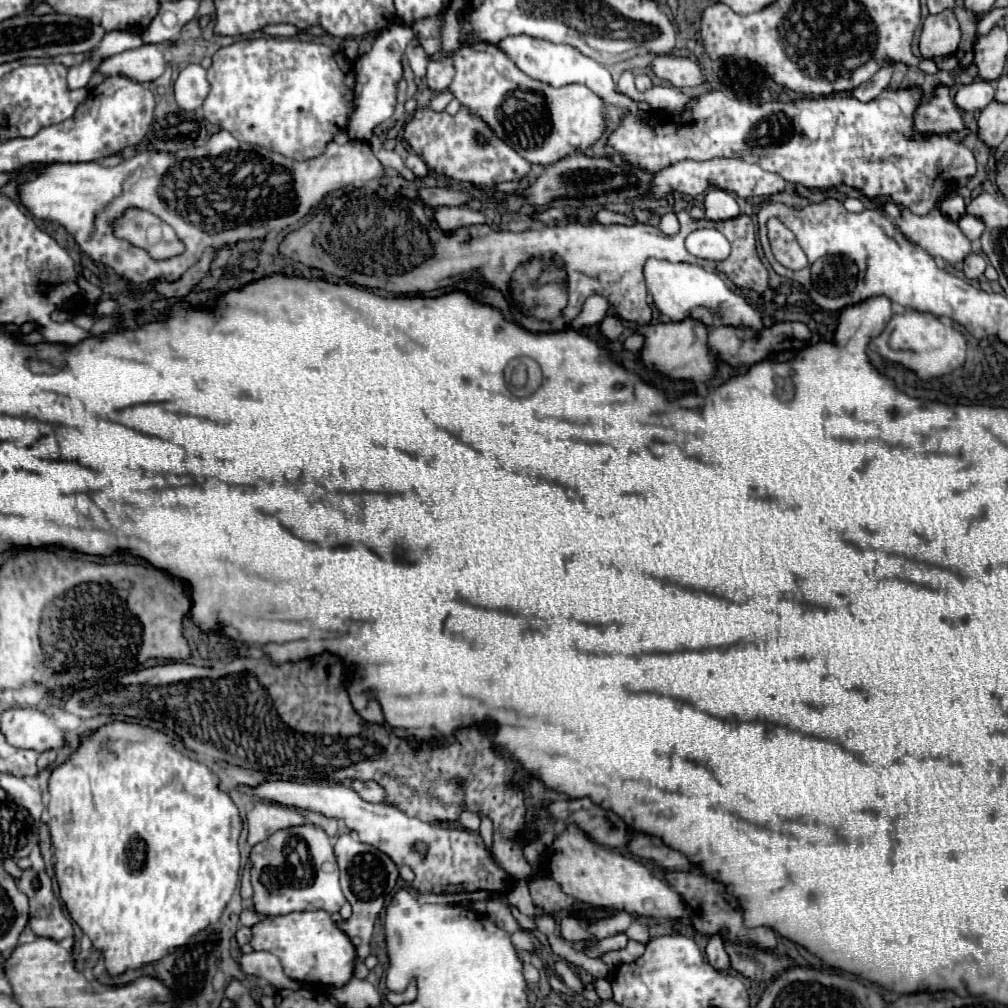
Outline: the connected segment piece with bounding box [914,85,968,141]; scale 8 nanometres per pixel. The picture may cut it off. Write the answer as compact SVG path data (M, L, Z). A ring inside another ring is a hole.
M938 85L932 99L922 103L914 117L914 135L922 137L924 133L946 133L956 141L964 141L968 135L968 129L956 109L956 105L950 101L950 87Z

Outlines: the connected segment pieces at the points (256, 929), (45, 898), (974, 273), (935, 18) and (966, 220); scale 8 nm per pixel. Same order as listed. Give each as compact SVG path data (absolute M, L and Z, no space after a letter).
M300 911L282 917L266 917L252 927L250 943L256 951L274 953L280 959L284 973L298 983L344 987L354 975L356 949L326 911Z
M26 869L22 873L22 877L18 879L18 889L28 895L28 901L30 901L30 921L28 921L28 925L34 931L34 935L48 937L48 939L54 939L54 941L62 941L66 937L72 937L72 925L64 917L60 903L56 901L54 893L52 893L52 879L44 871L36 873L32 869Z
M972 253L964 259L964 273L966 273L968 279L980 277L984 273L984 269L986 269L986 261L980 253Z
M950 9L928 15L920 37L920 53L924 59L938 59L956 53L960 43L960 25Z
M964 215L960 221L958 221L958 227L964 231L964 235L970 239L970 243L976 247L978 245L978 239L980 235L984 233L984 223L974 217L974 215Z

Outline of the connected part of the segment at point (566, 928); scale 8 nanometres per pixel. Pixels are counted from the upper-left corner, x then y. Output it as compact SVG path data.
M564 917L560 921L560 935L566 941L586 941L586 943L594 943L596 941L574 917Z

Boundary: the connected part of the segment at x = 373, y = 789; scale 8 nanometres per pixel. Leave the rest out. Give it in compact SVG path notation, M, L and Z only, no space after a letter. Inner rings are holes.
M352 781L352 785L350 785L362 799L368 799L370 803L384 803L386 801L386 793L384 793L384 789L378 785L378 783L374 783L374 781L368 781L368 783L362 783L362 781Z

